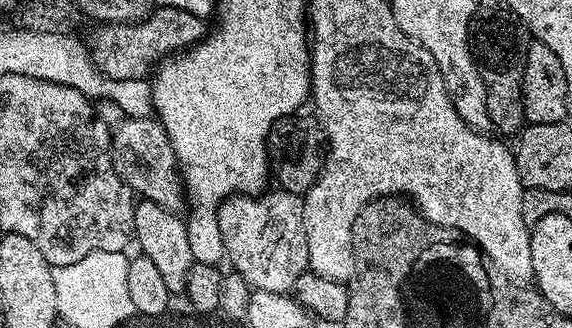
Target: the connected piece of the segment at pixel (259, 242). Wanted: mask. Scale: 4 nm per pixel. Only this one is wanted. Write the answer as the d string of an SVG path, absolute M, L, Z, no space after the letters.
M274 189L261 197L257 195L231 195L218 212L218 224L226 250L225 258L230 259L233 270L256 291L267 291L276 295L293 292L297 278L308 271L308 241L302 224L303 196L293 195L281 189Z

